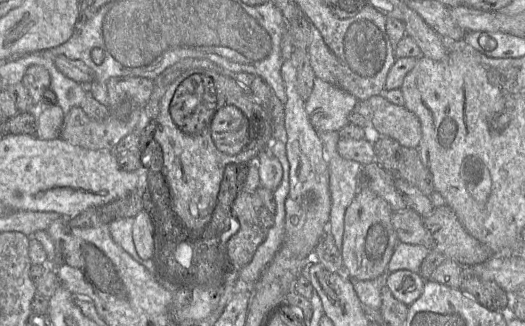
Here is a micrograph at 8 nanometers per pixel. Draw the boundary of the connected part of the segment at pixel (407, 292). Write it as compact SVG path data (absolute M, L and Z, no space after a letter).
M397 270L387 275L386 286L397 300L409 306L421 296L425 281L420 273Z

